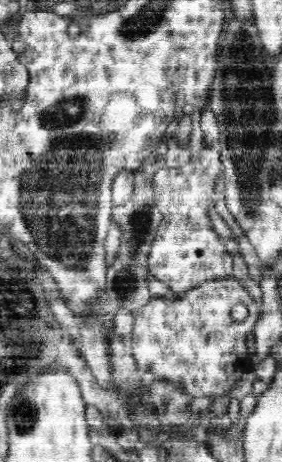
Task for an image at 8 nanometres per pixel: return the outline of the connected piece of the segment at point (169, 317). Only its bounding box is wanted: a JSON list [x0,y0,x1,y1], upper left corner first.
[132,279,258,402]

